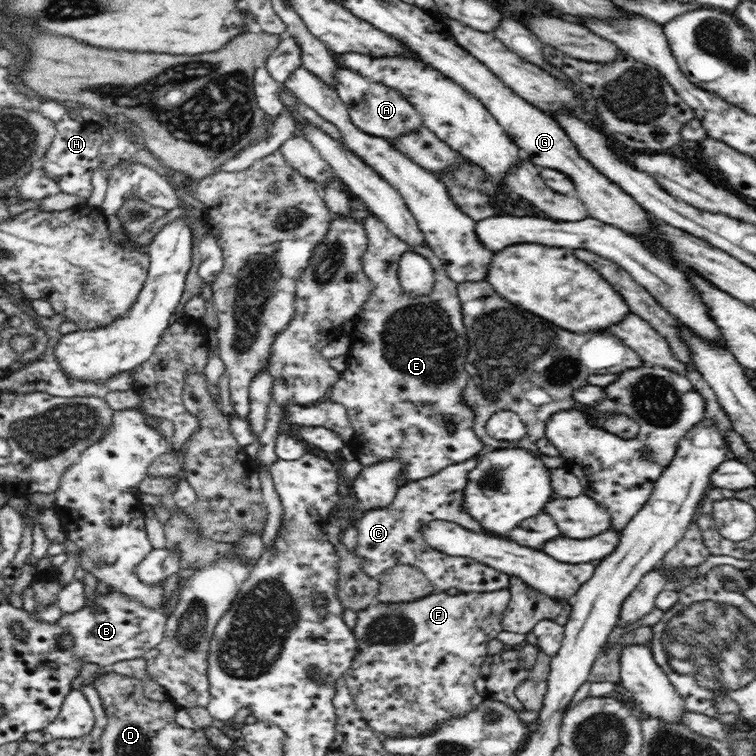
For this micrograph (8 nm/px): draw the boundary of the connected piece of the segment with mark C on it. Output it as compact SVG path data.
M479 454L479 456L474 456L474 458L466 460L466 462L451 464L440 472L434 473L432 476L421 478L420 480L409 481L398 489L394 500L386 506L386 508L376 508L376 510L367 510L364 512L363 516L354 526L357 530L358 546L356 546L354 552L352 552L352 554L360 559L364 573L368 574L370 577L376 578L383 572L386 572L388 568L396 566L396 564L407 564L408 566L419 568L432 583L436 592L446 591L449 588L456 588L456 590L459 590L461 593L492 592L497 591L498 589L509 590L509 575L506 573L501 573L499 570L496 570L496 568L485 565L470 557L443 556L439 551L436 551L435 548L432 548L422 536L422 526L426 526L426 524L435 520L455 522L462 528L471 530L472 532L480 532L480 530L483 530L482 525L474 518L471 518L462 507L463 488L466 486L468 473L472 471L473 468L476 468L480 455L481 454Z

